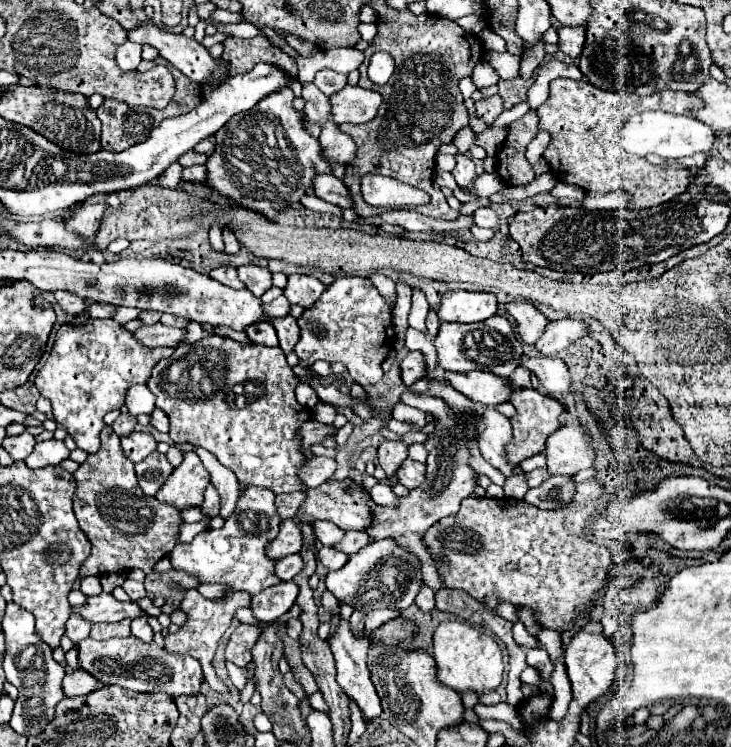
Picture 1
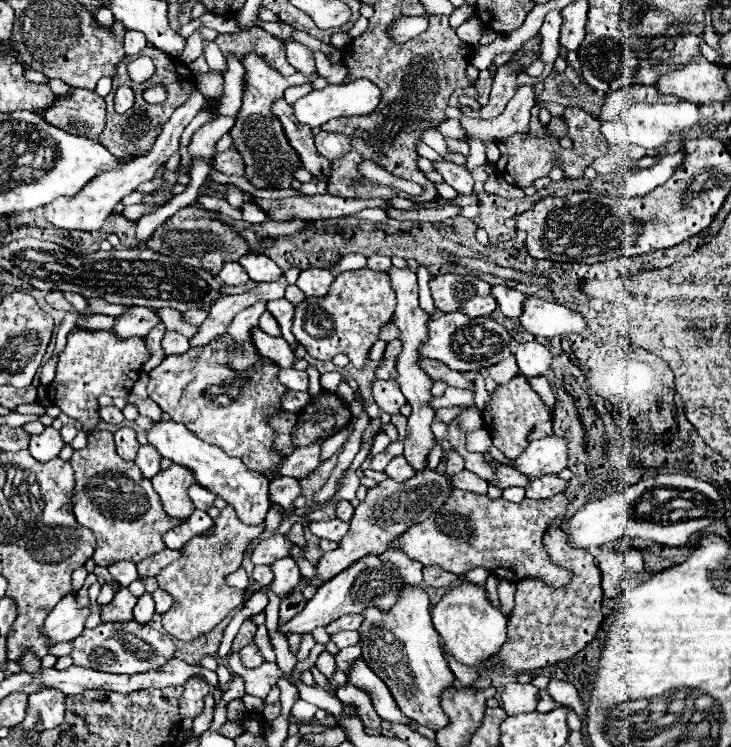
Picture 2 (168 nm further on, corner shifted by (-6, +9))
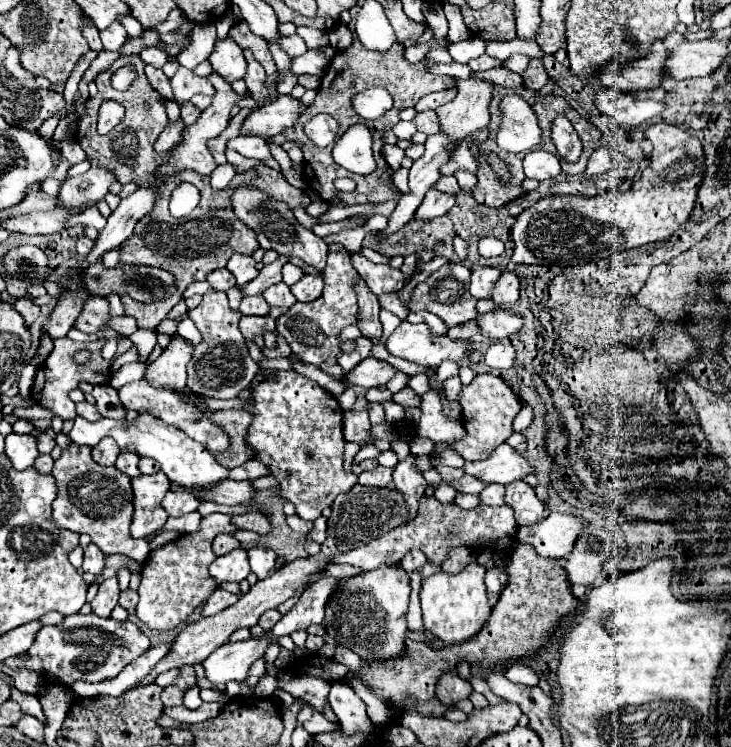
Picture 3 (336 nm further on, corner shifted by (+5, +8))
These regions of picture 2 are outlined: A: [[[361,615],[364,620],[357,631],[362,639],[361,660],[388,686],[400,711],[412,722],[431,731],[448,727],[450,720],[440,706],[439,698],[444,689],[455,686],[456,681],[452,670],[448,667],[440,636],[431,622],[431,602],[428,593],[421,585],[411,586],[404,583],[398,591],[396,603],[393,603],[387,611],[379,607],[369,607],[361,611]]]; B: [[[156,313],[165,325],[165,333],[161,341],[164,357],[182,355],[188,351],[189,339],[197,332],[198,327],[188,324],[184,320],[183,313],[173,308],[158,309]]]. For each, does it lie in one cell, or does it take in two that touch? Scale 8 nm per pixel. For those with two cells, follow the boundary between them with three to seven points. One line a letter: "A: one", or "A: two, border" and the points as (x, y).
A: one
B: two, border (165, 331), (177, 331), (189, 338)

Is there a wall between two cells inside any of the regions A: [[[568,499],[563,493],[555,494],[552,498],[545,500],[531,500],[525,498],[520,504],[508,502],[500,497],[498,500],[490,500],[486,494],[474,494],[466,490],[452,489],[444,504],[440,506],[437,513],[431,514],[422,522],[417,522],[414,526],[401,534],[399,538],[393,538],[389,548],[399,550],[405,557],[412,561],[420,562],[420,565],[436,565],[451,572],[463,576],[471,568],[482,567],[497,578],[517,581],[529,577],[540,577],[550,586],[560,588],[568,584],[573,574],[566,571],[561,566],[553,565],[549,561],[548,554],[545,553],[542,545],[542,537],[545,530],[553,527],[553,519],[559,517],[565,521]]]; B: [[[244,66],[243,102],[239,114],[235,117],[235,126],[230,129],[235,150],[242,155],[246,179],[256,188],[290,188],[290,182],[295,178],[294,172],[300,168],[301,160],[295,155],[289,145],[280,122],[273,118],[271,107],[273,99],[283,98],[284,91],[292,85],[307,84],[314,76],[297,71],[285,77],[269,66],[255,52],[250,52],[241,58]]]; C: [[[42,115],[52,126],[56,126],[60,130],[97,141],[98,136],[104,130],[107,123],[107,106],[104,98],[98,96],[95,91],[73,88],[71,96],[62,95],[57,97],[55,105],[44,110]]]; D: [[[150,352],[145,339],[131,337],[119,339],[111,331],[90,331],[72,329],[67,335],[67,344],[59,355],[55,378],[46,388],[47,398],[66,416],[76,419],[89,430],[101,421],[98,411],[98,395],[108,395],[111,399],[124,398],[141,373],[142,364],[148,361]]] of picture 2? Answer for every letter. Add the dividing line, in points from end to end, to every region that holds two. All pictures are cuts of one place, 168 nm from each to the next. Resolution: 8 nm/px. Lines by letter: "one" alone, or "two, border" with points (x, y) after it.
A: one
B: one
C: one
D: one

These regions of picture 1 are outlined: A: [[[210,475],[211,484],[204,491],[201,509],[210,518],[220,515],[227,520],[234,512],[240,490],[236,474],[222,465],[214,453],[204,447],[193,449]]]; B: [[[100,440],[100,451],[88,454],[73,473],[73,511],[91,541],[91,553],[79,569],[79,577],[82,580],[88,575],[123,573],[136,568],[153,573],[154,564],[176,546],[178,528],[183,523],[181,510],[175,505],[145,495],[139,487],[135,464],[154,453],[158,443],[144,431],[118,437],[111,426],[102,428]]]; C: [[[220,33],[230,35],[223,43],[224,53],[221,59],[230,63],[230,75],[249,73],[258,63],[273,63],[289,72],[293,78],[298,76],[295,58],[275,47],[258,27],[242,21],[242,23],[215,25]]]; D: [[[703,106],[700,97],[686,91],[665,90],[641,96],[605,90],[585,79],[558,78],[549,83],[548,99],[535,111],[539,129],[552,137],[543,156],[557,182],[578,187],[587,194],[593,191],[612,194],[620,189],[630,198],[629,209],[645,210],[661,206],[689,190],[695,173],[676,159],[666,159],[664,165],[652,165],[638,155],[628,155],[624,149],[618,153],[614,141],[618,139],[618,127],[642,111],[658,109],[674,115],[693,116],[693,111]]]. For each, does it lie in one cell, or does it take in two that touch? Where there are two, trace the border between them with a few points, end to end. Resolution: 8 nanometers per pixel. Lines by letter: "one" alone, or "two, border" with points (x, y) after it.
A: two, border (211, 483), (221, 501), (220, 514)
B: two, border (121, 438), (120, 443), (123, 452), (135, 463)
C: two, border (261, 32), (246, 38), (230, 36)
D: one

